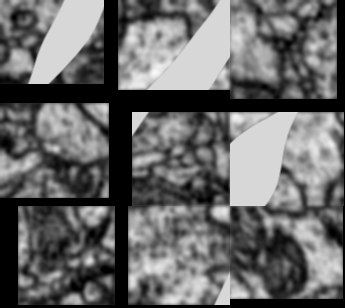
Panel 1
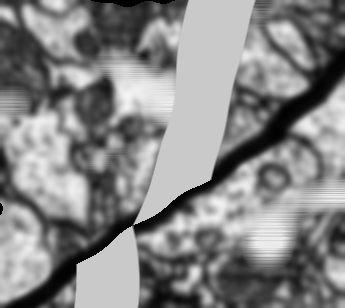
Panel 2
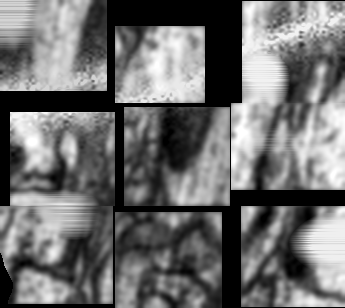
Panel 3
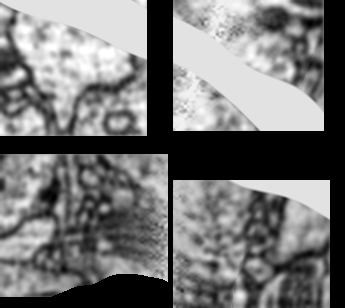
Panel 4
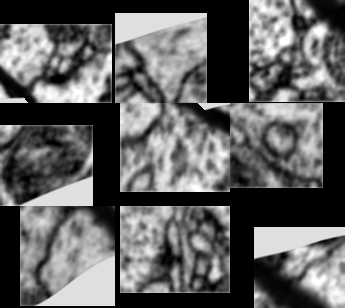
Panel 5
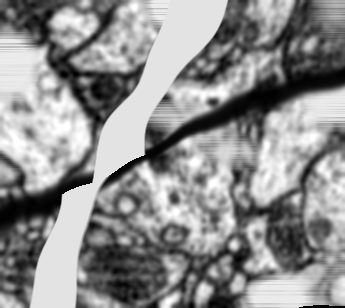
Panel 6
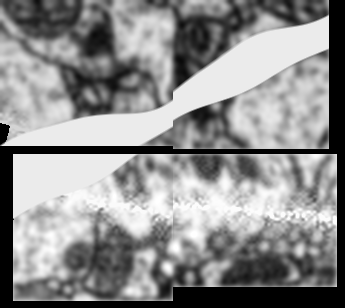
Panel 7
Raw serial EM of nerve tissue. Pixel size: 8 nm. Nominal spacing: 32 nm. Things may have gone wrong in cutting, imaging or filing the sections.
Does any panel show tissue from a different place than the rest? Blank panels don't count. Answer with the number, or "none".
3

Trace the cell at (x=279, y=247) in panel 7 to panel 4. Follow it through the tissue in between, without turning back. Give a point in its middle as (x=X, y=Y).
(x=121, y=198)

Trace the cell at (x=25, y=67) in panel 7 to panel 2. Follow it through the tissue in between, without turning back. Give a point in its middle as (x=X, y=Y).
(x=39, y=155)

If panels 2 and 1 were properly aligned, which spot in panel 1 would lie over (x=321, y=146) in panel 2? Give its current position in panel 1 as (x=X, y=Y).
(x=300, y=179)

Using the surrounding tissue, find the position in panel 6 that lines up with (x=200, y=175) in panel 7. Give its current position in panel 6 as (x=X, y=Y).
(x=168, y=172)

